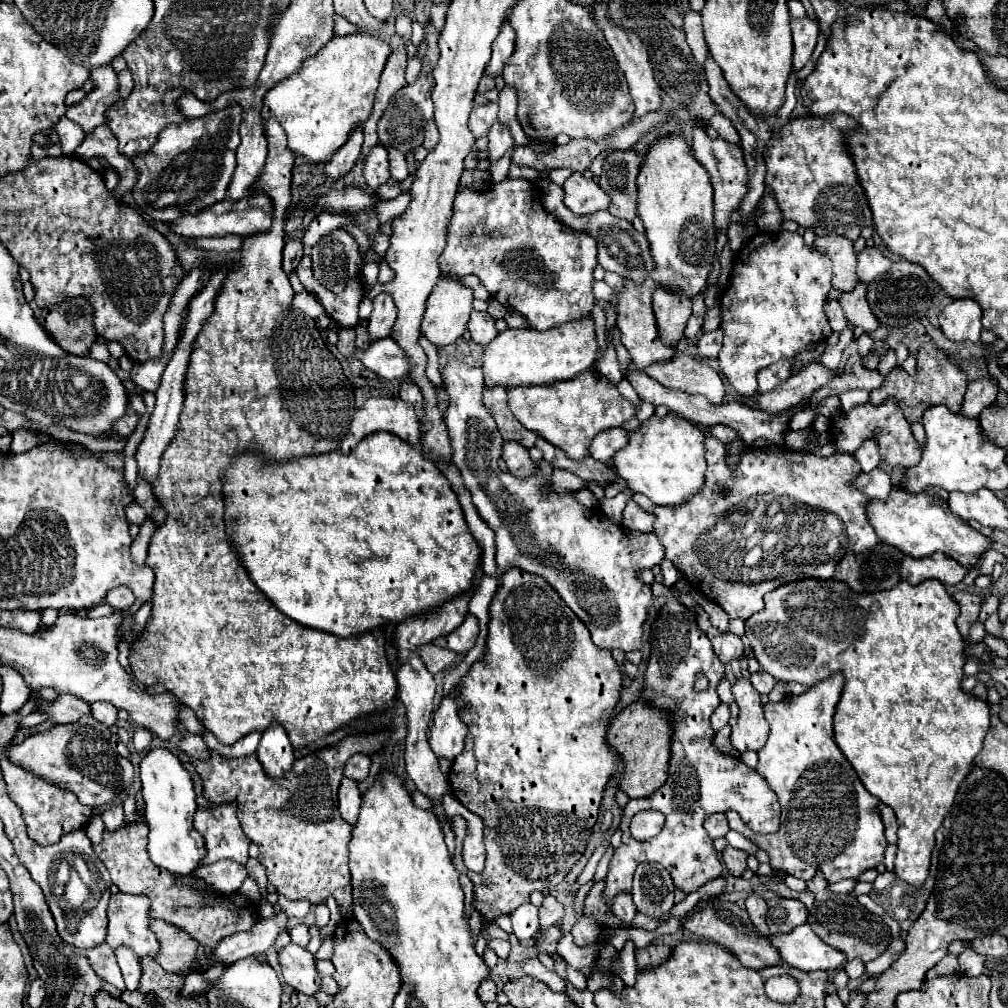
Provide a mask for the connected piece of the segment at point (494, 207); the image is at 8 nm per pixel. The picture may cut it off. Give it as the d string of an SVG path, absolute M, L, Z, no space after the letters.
M503 180L487 190L459 188L453 202L453 218L447 226L447 246L439 258L445 278L475 274L491 296L505 308L521 312L535 330L549 330L573 320L587 318L595 306L593 270L597 266L597 244L585 234L559 224L543 212L539 198L533 200L529 180Z

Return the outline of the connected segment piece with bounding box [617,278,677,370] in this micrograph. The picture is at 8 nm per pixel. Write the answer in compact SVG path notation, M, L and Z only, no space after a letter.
M651 278L643 286L637 286L635 282L625 280L625 288L617 298L617 326L621 330L621 342L627 348L627 352L631 354L631 360L639 370L643 370L645 366L651 366L651 364L669 362L677 354L677 350L673 346L661 342L653 306L651 306L653 292L655 292L655 282Z

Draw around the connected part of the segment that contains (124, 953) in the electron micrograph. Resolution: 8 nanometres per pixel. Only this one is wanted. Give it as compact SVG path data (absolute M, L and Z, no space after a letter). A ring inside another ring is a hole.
M119 948L115 952L115 956L117 956L117 962L119 962L127 990L135 990L139 984L139 978L141 978L141 966L139 966L137 956L129 948Z

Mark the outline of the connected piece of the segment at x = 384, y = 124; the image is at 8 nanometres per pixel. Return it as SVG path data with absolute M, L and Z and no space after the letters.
M427 22L425 26L425 34L427 34L427 54L423 56L423 66L421 72L417 76L417 80L413 84L403 86L389 102L385 114L379 120L379 140L381 144L389 146L397 146L401 152L405 150L413 150L417 146L417 138L419 134L423 134L423 124L429 122L433 118L433 100L431 100L431 90L433 90L433 68L439 60L439 48L437 48L437 38L439 32Z

